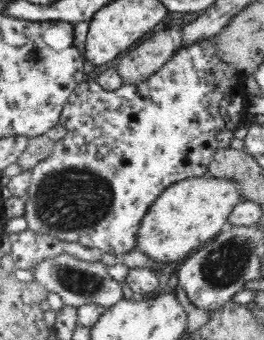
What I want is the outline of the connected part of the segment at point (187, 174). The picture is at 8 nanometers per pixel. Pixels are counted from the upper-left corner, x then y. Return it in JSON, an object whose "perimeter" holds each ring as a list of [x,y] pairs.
{"perimeter":[[[213,38],[196,42],[192,46],[179,48],[166,66],[160,68],[154,76],[148,80],[136,84],[124,83],[120,88],[113,91],[104,90],[96,80],[84,80],[76,85],[71,92],[67,104],[60,113],[59,122],[67,128],[64,138],[55,143],[56,150],[53,150],[48,157],[41,160],[33,168],[30,174],[30,184],[26,197],[25,220],[27,227],[37,233],[46,233],[60,240],[77,242],[90,248],[97,248],[101,251],[114,254],[119,259],[124,254],[137,250],[138,247],[138,230],[144,220],[148,209],[154,204],[155,200],[170,185],[179,180],[201,177],[209,174],[207,169],[209,160],[212,160],[214,151],[219,148],[228,147],[230,140],[234,138],[234,132],[242,126],[244,115],[248,104],[248,96],[244,87],[244,79],[240,79],[240,74],[235,73],[235,68],[224,64],[217,59],[215,48],[213,48]]]}

